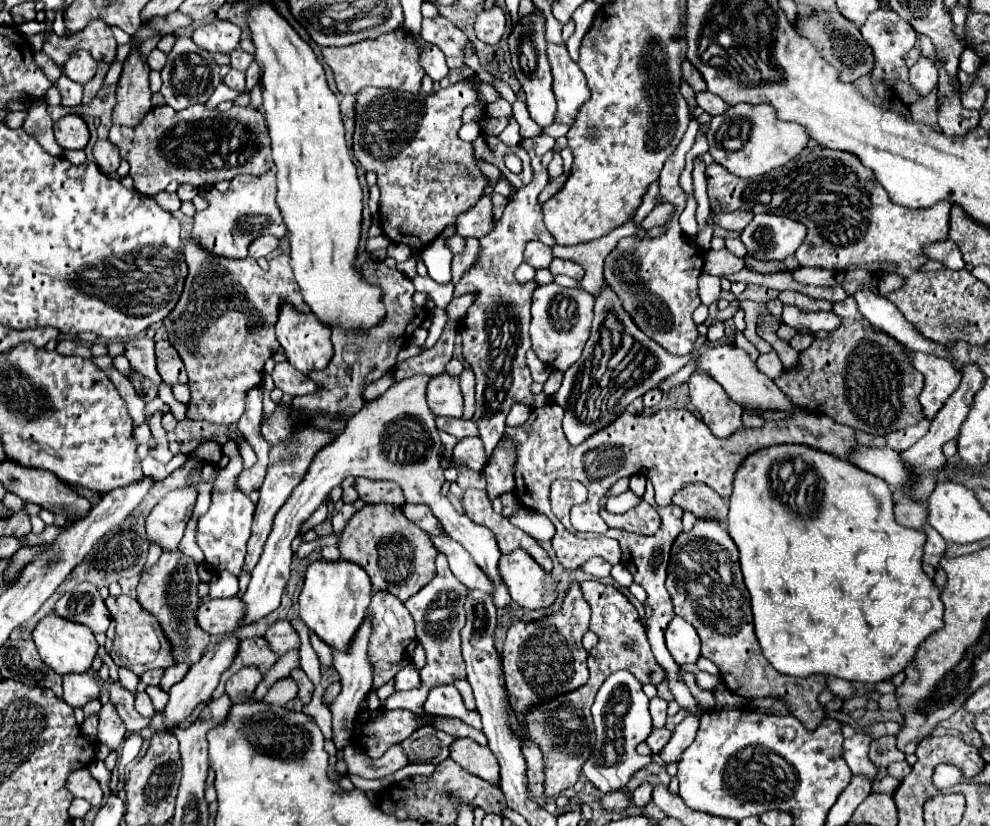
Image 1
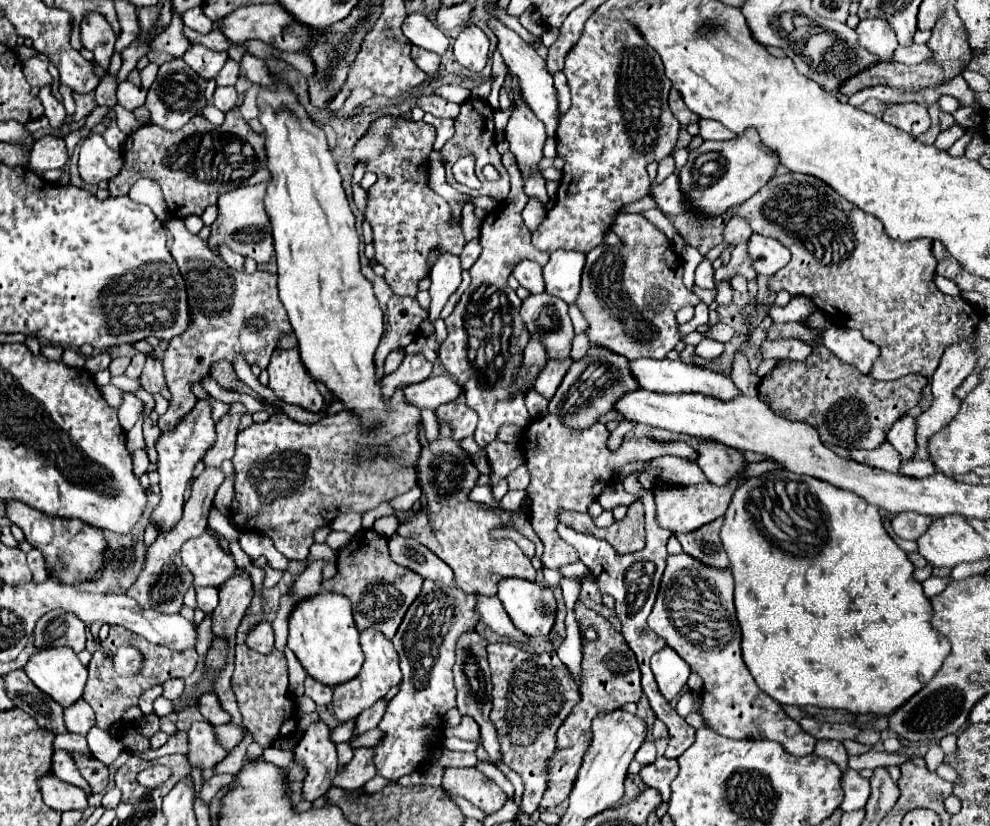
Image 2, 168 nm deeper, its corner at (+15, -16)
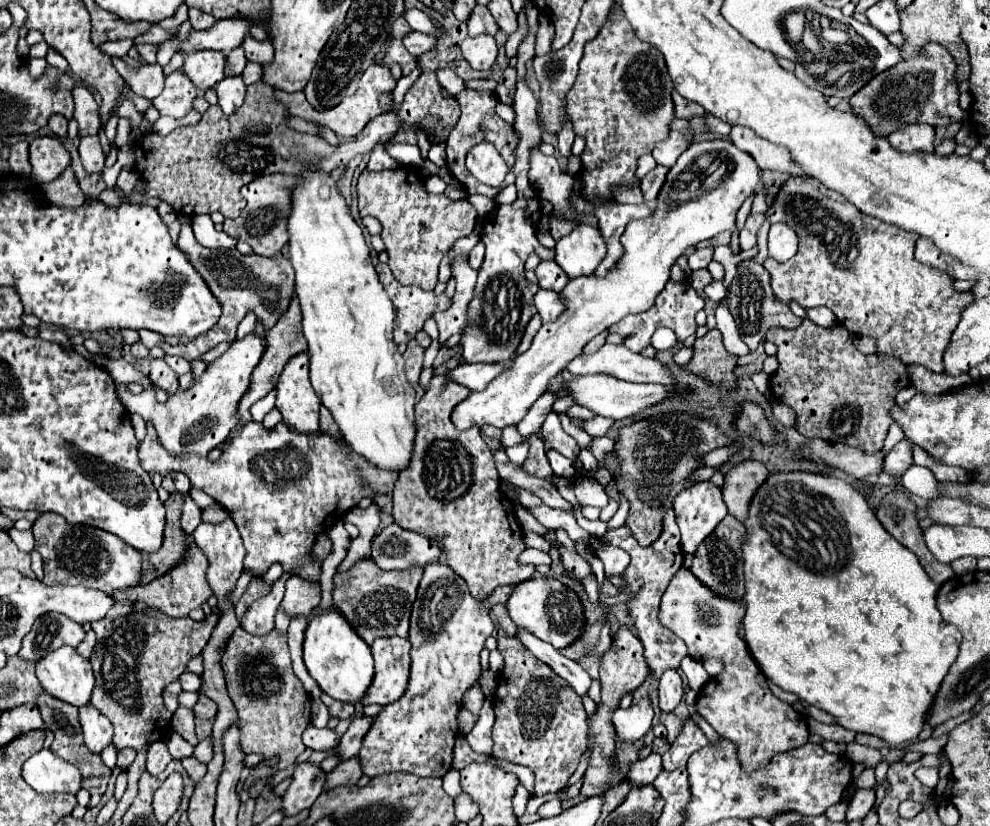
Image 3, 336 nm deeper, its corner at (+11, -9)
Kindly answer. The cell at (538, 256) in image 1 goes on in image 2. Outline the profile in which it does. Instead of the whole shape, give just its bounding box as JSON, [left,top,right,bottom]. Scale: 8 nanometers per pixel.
[511,260,545,294]

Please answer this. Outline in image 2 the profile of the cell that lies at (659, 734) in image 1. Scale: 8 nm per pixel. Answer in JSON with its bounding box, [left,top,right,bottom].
[639,756,677,802]

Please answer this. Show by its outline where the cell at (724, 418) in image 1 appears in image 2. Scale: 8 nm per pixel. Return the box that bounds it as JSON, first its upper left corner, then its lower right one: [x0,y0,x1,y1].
[697,440,745,484]

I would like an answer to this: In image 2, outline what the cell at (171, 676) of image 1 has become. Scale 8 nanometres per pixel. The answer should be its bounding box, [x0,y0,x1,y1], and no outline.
[163,680,185,700]

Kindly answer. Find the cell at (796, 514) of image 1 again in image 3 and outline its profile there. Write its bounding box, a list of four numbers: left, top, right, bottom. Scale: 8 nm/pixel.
[743,473,961,749]

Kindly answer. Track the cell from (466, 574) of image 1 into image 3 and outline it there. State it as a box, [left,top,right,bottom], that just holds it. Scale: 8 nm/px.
[371,523,441,569]

